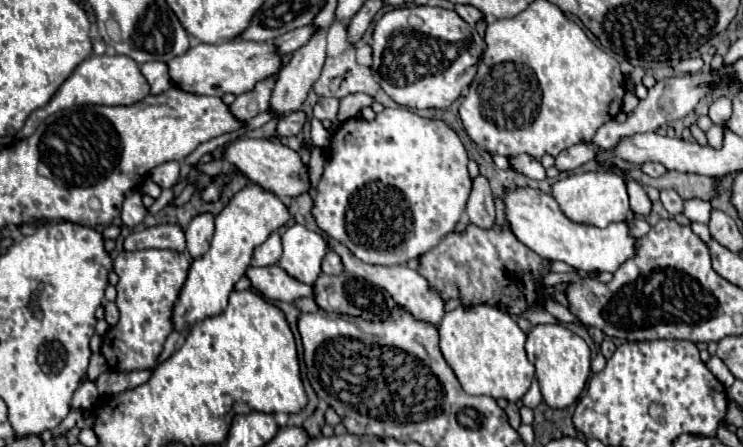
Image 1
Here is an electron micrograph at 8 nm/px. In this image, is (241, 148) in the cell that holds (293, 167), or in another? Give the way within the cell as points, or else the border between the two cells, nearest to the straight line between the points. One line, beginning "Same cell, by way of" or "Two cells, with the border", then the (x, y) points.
Same cell, by way of (262, 159)

